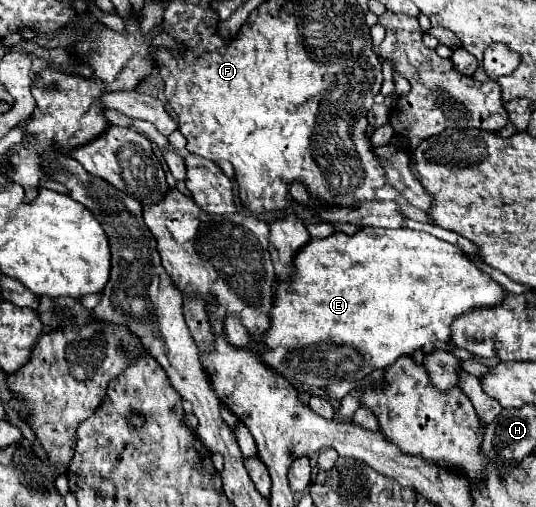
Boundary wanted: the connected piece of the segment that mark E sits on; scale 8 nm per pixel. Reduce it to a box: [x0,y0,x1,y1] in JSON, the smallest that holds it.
[253,227,507,387]

